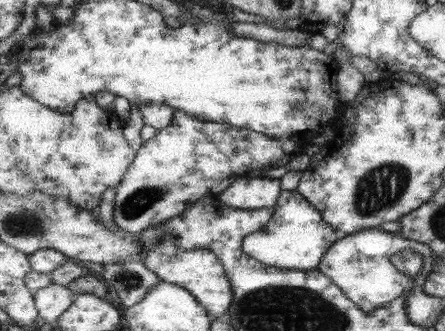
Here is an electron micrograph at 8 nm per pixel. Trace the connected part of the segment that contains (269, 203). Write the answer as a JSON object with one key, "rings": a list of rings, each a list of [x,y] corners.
{"rings":[[[242,178],[218,197],[222,203],[236,209],[264,209],[275,207],[283,190],[278,178]]]}

